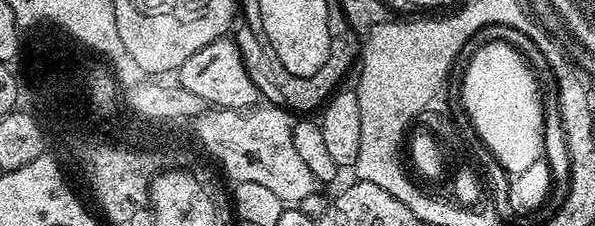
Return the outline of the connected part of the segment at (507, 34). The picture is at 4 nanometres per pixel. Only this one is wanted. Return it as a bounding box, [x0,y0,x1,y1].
[478,24,574,200]

